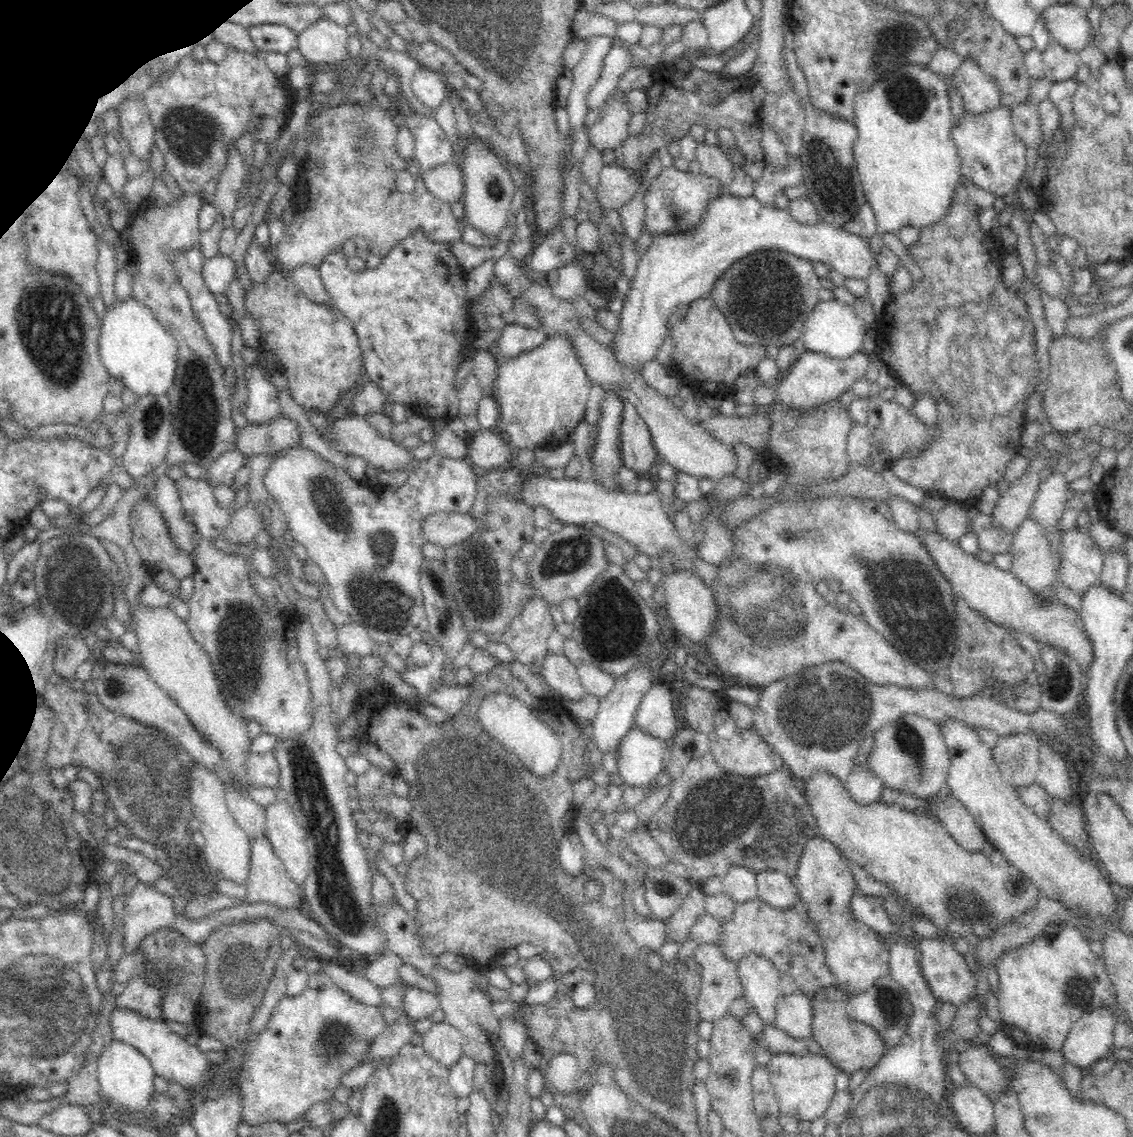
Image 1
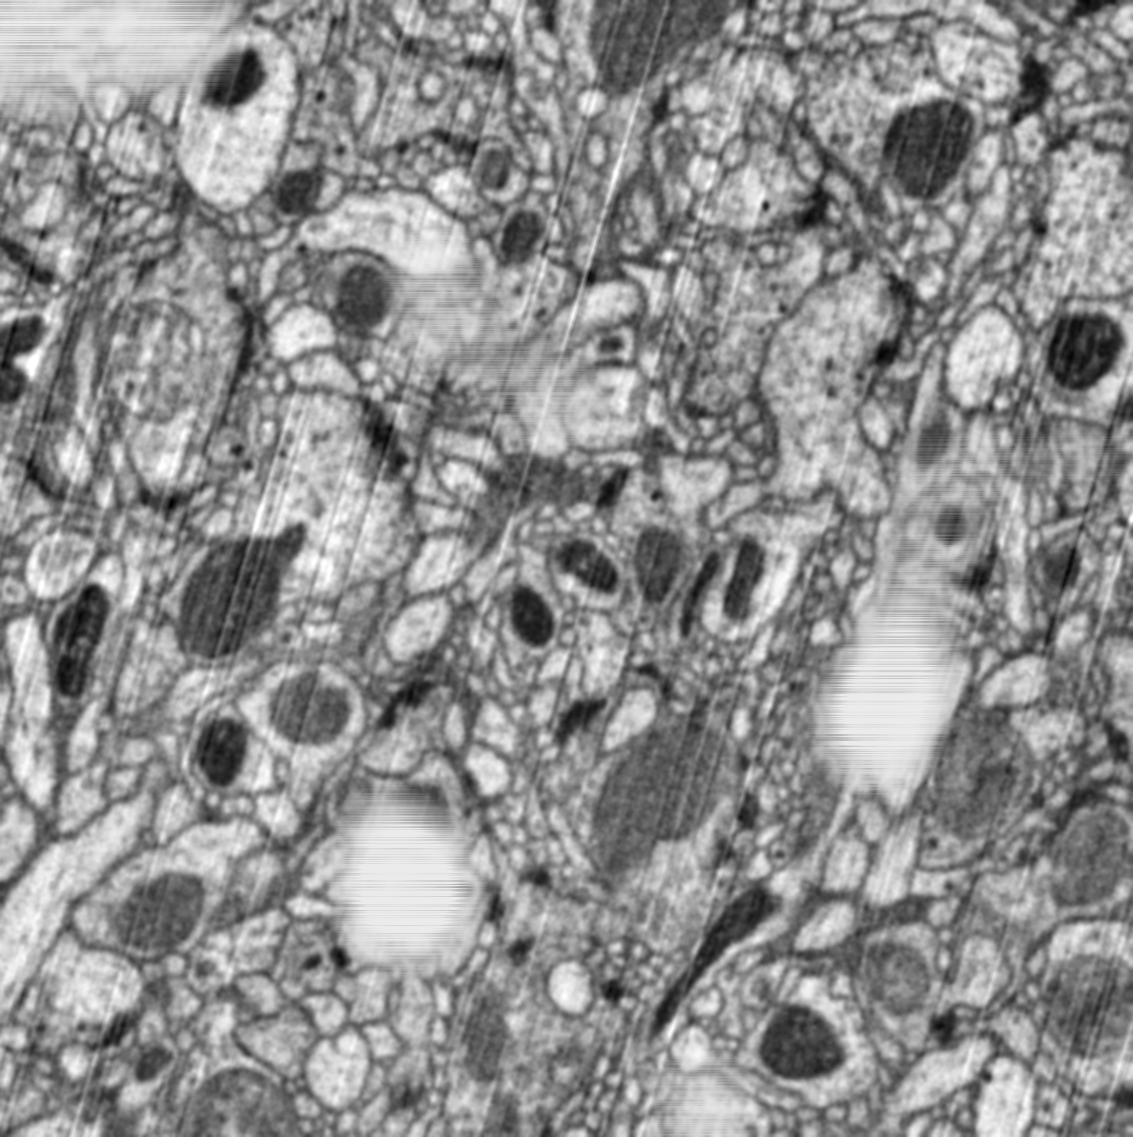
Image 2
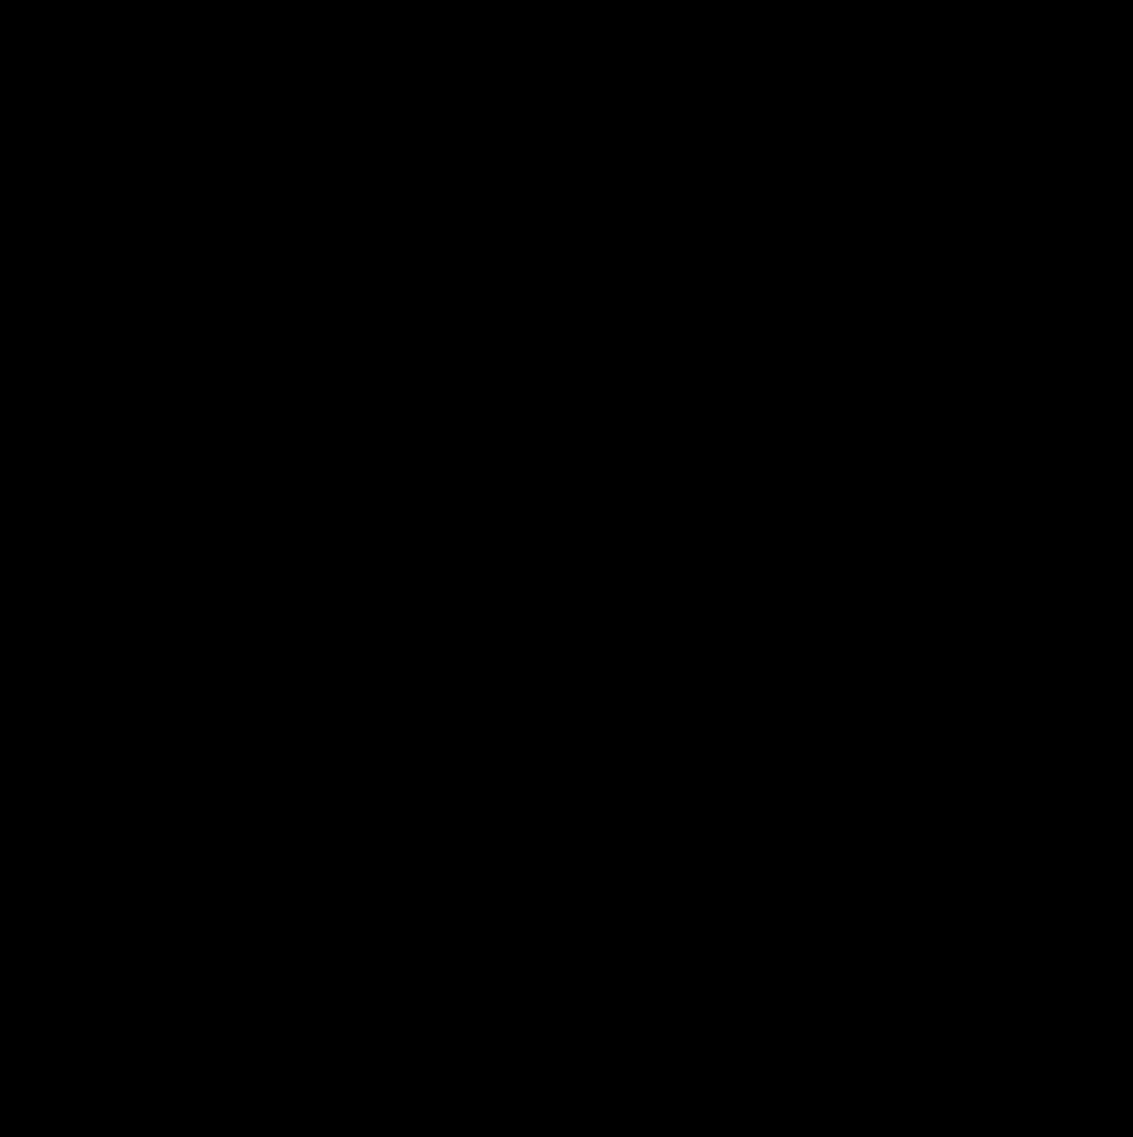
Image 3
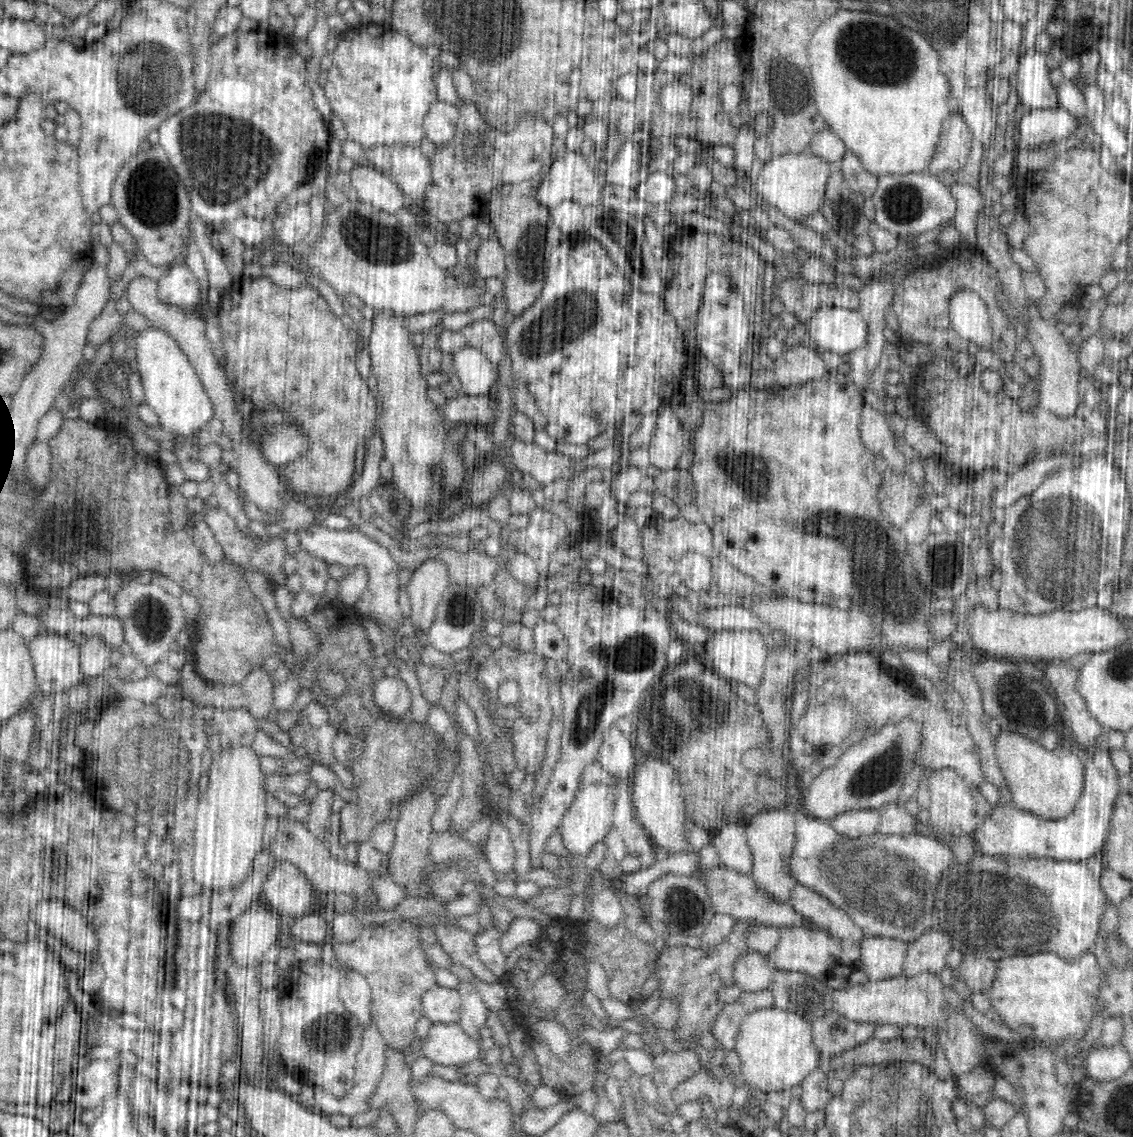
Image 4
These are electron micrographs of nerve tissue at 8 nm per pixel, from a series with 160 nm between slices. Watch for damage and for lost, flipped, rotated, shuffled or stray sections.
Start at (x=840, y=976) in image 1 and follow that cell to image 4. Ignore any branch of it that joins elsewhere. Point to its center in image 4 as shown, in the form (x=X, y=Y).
(x=770, y=835)

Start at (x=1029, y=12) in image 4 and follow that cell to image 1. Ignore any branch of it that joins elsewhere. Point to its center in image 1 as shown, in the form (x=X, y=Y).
(x=1070, y=26)

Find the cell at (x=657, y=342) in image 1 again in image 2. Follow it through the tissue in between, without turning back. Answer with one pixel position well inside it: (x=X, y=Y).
(x=405, y=230)

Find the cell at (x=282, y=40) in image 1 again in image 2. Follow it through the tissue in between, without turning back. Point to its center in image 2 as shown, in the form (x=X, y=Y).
(x=871, y=33)

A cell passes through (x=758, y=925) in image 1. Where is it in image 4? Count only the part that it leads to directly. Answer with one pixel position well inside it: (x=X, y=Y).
(x=840, y=963)

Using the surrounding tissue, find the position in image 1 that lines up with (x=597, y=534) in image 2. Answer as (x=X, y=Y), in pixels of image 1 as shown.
(x=535, y=534)

